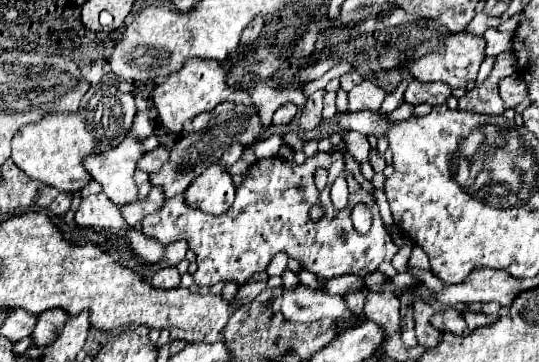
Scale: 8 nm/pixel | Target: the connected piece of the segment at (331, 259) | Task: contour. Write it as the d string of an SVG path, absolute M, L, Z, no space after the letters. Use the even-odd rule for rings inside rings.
M316 152L312 158L306 158L304 164L286 162L284 158L264 158L256 160L246 172L242 184L236 188L236 200L230 210L220 216L204 214L184 204L184 196L166 200L160 212L144 218L144 234L160 240L164 246L178 238L186 238L190 250L198 254L198 272L194 282L198 286L214 286L218 282L236 282L242 286L254 272L264 272L276 252L286 252L290 258L296 258L304 270L320 276L334 278L344 274L356 274L364 278L366 274L378 270L380 262L390 260L398 246L392 242L388 230L382 224L376 200L366 192L352 174L346 174L350 198L344 210L336 210L330 200L330 188L344 168L342 152L322 154ZM316 168L328 170L328 184L324 190L318 190L314 184ZM320 202L326 210L320 222L308 218L308 210ZM364 202L372 210L372 228L362 236L354 230L350 212L352 208Z

